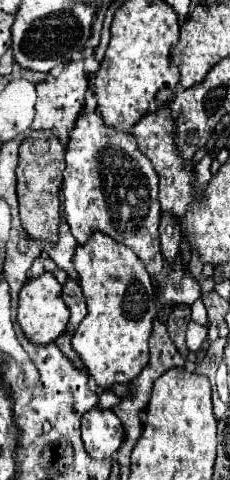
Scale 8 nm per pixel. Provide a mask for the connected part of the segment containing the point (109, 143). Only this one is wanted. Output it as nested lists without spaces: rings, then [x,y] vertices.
[[[84,112],[78,116],[74,130],[70,132],[68,152],[66,152],[66,170],[64,170],[64,212],[66,222],[72,230],[72,236],[78,240],[78,244],[86,244],[86,240],[94,232],[104,232],[112,236],[116,242],[132,248],[138,258],[144,262],[146,270],[150,272],[154,280],[154,290],[158,296],[158,302],[162,306],[178,306],[178,304],[192,304],[200,298],[200,284],[190,274],[190,270],[184,266],[180,254],[174,262],[166,262],[160,248],[160,202],[158,202],[158,176],[152,168],[152,162],[138,150],[136,138],[132,134],[120,132],[116,128],[108,128],[98,112]]]

